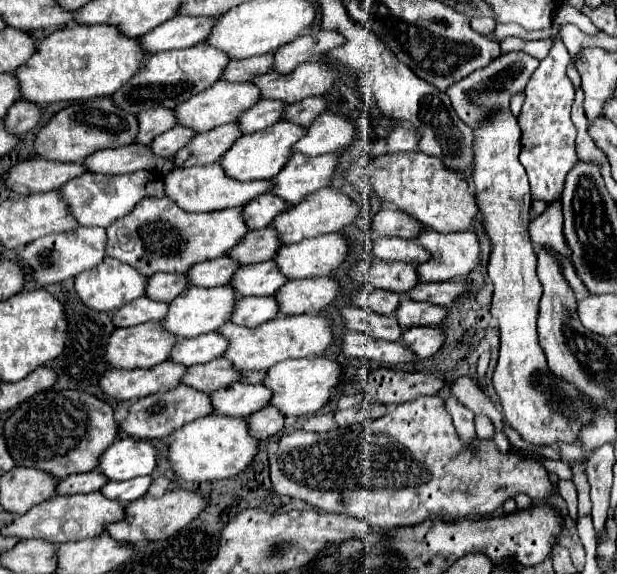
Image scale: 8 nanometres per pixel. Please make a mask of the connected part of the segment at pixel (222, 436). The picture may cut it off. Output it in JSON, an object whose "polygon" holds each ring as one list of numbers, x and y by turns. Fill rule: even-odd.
{"polygon":[[210,414,198,418,178,430,168,438,166,458,176,478,186,482,210,482,220,478,230,478,252,464,258,452,258,440,248,434,244,418,228,418]]}

